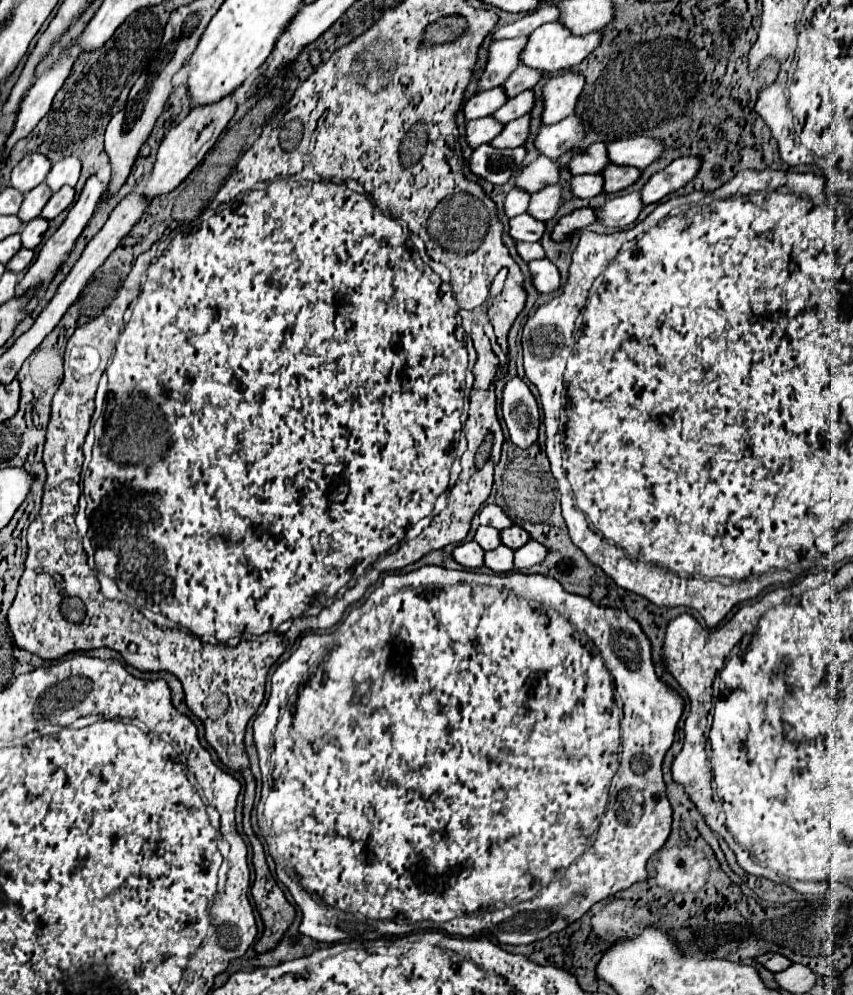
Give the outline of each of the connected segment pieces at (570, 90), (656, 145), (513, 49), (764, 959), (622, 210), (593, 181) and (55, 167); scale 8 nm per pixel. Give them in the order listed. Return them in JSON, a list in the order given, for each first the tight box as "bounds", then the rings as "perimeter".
[{"bounds":[544,72,586,124],"perimeter":[[[564,72],[560,76],[550,76],[544,86],[544,124],[554,124],[570,114],[574,114],[574,106],[582,94],[582,86],[586,78],[578,72]]]},{"bounds":[608,136,664,170],"perimeter":[[[646,136],[616,140],[608,144],[608,156],[612,164],[636,166],[640,170],[656,162],[662,156],[662,152],[664,152],[664,142],[658,142],[658,138],[646,138]]]},{"bounds":[480,36,526,90],"perimeter":[[[526,36],[496,40],[490,46],[490,58],[484,74],[480,76],[480,90],[490,90],[494,86],[502,86],[506,78],[518,68],[522,46],[526,46]]]},{"bounds":[756,952,792,972],"perimeter":[[[768,952],[768,954],[762,954],[760,958],[756,958],[760,964],[764,964],[768,970],[772,970],[772,972],[782,972],[782,970],[786,970],[788,966],[792,966],[792,962],[786,958],[786,956],[782,956],[782,954],[772,954],[772,952]]]},{"bounds":[596,192,644,228],"perimeter":[[[632,192],[632,194],[624,194],[624,196],[616,196],[608,200],[604,208],[596,208],[596,216],[604,224],[612,228],[620,228],[620,226],[632,224],[638,218],[638,214],[642,212],[642,208],[644,208],[642,194]]]},{"bounds":[572,174,602,198],"perimeter":[[[582,174],[572,178],[572,192],[578,198],[594,198],[602,194],[602,176],[600,174]]]},{"bounds":[46,156,80,192],"perimeter":[[[68,156],[68,158],[62,158],[52,164],[52,170],[46,178],[46,184],[52,188],[52,192],[56,192],[64,184],[76,186],[78,176],[80,176],[80,160],[74,156]]]}]

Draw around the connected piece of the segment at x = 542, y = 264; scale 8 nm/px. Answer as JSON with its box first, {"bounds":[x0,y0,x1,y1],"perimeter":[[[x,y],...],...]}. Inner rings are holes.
{"bounds":[530,258,560,292],"perimeter":[[[548,258],[532,260],[530,262],[530,272],[534,276],[534,286],[536,286],[538,292],[556,292],[560,288],[558,268]]]}

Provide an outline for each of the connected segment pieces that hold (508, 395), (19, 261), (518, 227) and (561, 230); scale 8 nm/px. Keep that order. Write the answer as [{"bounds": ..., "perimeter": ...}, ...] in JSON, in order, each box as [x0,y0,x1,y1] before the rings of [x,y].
[{"bounds":[502,378,540,448],"perimeter":[[[512,378],[504,386],[502,414],[510,432],[510,440],[516,446],[526,448],[538,440],[540,428],[538,402],[530,388],[520,378]]]},{"bounds":[6,248,34,272],"perimeter":[[[22,248],[8,264],[6,264],[6,268],[10,268],[12,272],[22,272],[22,270],[26,270],[28,266],[30,266],[30,262],[32,262],[32,256],[34,256],[34,250],[26,250],[26,248]]]},{"bounds":[510,214,546,242],"perimeter":[[[520,214],[510,220],[510,236],[518,242],[538,242],[546,230],[546,222],[538,222],[532,214]]]},{"bounds":[552,208,596,242],"perimeter":[[[592,208],[574,210],[572,214],[568,214],[568,216],[558,220],[558,224],[552,230],[552,238],[554,238],[554,242],[564,242],[574,232],[578,232],[578,230],[582,230],[582,228],[594,224],[594,222],[596,222],[596,218],[594,218],[594,210]]]}]

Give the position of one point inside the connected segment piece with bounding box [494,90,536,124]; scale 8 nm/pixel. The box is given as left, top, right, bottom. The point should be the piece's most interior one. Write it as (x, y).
(520, 105)

